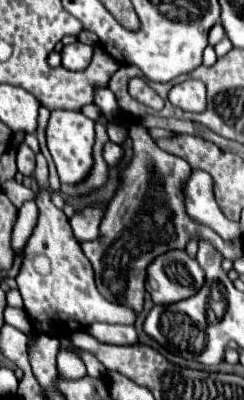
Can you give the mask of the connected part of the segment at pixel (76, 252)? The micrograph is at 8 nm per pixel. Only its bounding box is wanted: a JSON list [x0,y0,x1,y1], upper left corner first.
[16,153,136,345]

